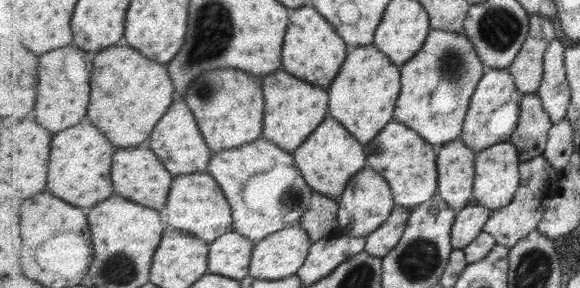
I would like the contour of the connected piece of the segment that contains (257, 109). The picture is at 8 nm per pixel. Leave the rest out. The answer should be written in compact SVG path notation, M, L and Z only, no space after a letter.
M239 69L206 71L195 79L183 99L197 117L199 129L213 155L263 137L266 107L263 76Z

